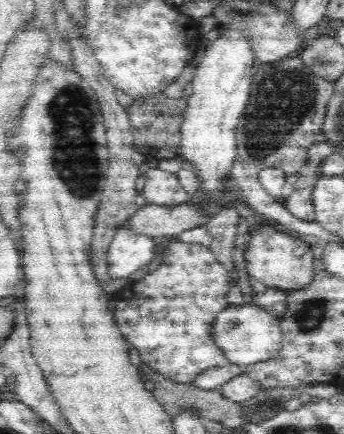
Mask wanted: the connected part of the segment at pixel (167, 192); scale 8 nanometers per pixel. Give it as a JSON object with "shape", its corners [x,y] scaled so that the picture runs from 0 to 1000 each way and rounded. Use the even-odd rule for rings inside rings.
{"shape":[[[462,387],[427,392],[416,401],[422,408],[422,429],[416,429],[413,449],[422,456],[422,470],[445,475],[520,475],[558,461],[520,426],[515,401],[494,401]]]}

